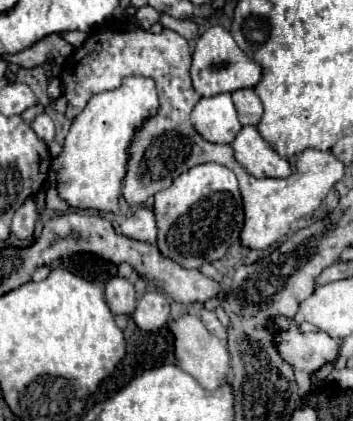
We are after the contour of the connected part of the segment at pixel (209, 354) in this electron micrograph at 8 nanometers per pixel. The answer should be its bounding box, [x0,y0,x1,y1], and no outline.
[168,314,230,390]

